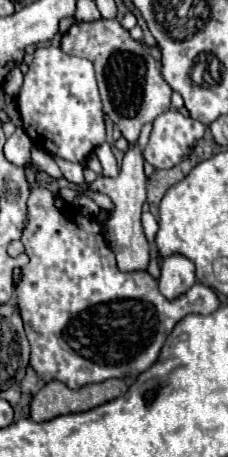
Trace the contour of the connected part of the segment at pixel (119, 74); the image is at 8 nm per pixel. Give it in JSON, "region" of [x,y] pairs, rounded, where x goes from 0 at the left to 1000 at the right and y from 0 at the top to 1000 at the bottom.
{"region":[[[439,39],[421,48],[325,48],[272,79],[263,105],[307,123],[386,127],[412,140],[456,249],[579,315],[596,311],[614,280],[640,267],[667,267],[711,245],[746,241],[754,193],[737,193],[737,184],[719,184],[719,171],[702,166],[702,105],[640,105],[623,92],[588,88],[518,44]]]}

